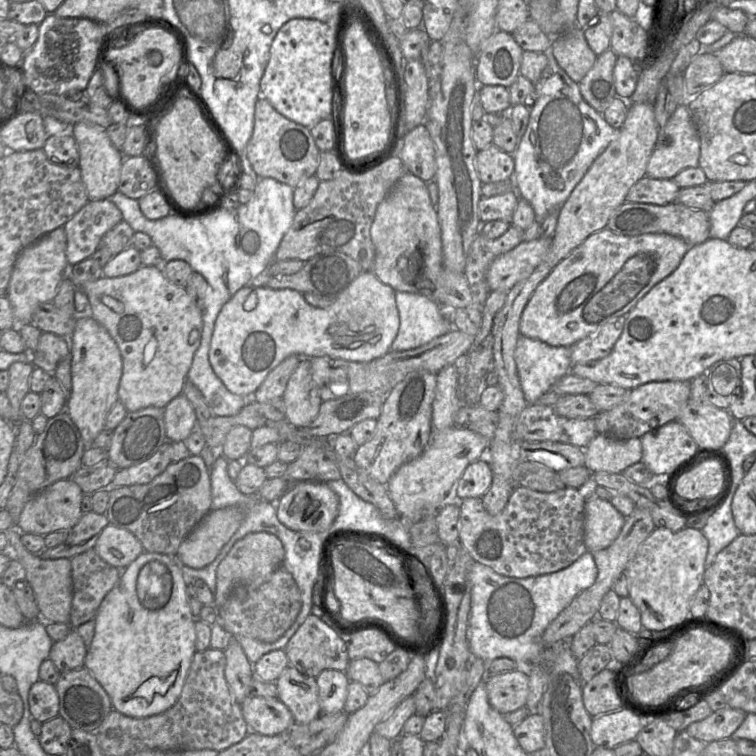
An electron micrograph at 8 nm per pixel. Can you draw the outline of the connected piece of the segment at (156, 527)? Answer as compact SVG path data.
M190 455L170 463L166 469L146 484L134 484L109 490L106 516L110 524L133 533L147 552L175 556L180 544L211 511L211 481L209 471L200 455Z

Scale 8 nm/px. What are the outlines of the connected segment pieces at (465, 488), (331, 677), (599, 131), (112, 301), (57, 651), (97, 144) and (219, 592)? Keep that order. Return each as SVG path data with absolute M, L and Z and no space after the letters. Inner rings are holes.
M478 459L469 464L456 483L454 497L458 500L482 496L490 488L494 474L486 460Z
M323 670L317 677L321 714L344 710L350 679L346 671Z
M548 52L548 65L535 83L536 101L530 109L527 129L513 153L515 166L514 189L520 198L532 206L536 220L543 220L550 212L561 209L576 185L584 177L594 160L619 137L620 129L611 127L602 114L582 97L578 83L574 82Z
M142 265L131 274L119 277L102 276L95 281L78 287L78 289L83 290L89 299L88 314L107 329L120 350L123 369L118 387L118 400L123 404L126 410L128 412L134 412L150 406L164 409L172 399L182 394L184 383L191 367L194 354L200 345L202 334L202 310L193 302L185 290L185 287L180 287L172 283L165 276L161 266Z
M71 629L62 640L54 642L49 658L60 673L71 671L84 666L87 647L76 631Z
M79 122L71 126L71 134L79 150L79 169L86 187L88 199L92 201L110 198L118 191L124 155L109 139L107 128Z
M252 532L238 540L216 571L216 593L214 606L222 607L229 594L236 586L260 586L283 564L284 547L275 535L268 532Z

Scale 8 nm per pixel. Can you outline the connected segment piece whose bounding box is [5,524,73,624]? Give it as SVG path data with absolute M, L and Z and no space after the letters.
M13 525L6 532L9 552L17 558L26 570L26 581L31 585L41 618L45 622L69 624L73 600L73 581L71 560L68 558L44 559L38 554L29 552L21 541L22 533Z

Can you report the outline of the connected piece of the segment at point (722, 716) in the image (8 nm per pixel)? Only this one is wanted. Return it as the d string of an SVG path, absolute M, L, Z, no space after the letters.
M725 707L712 712L703 720L693 722L685 731L691 737L708 744L713 741L731 738L746 717L741 709Z

